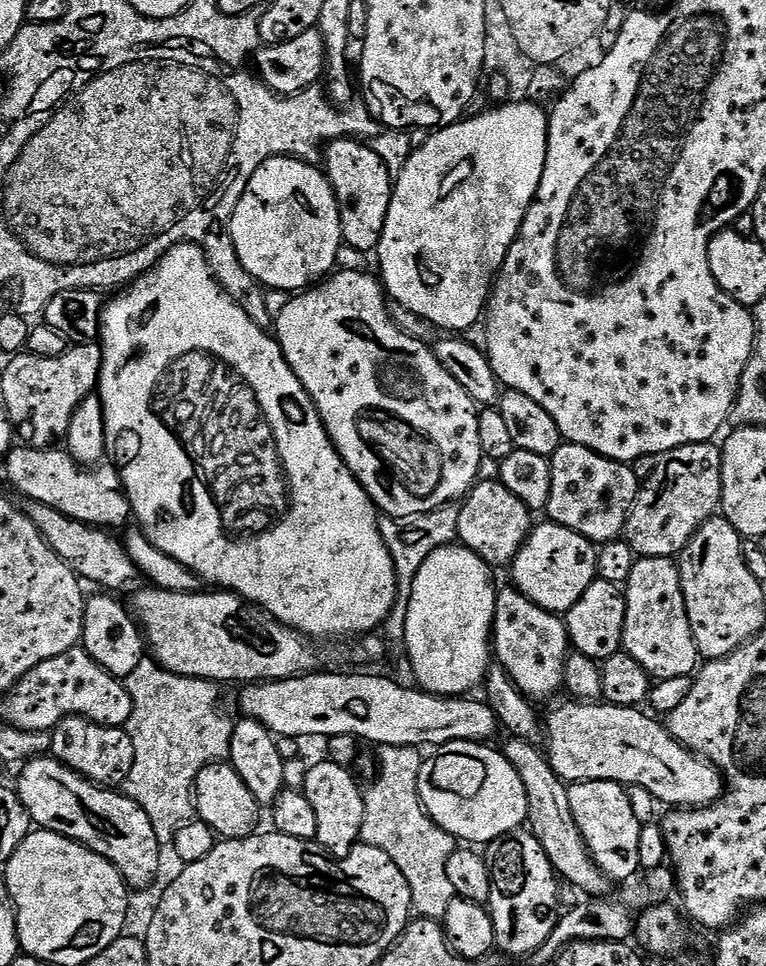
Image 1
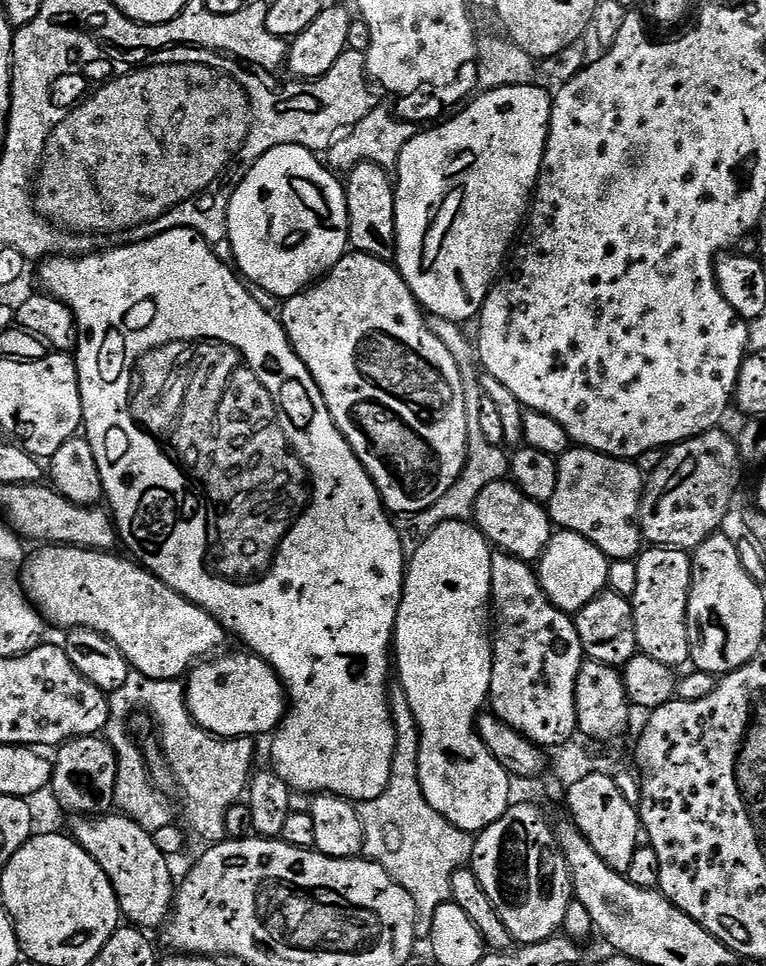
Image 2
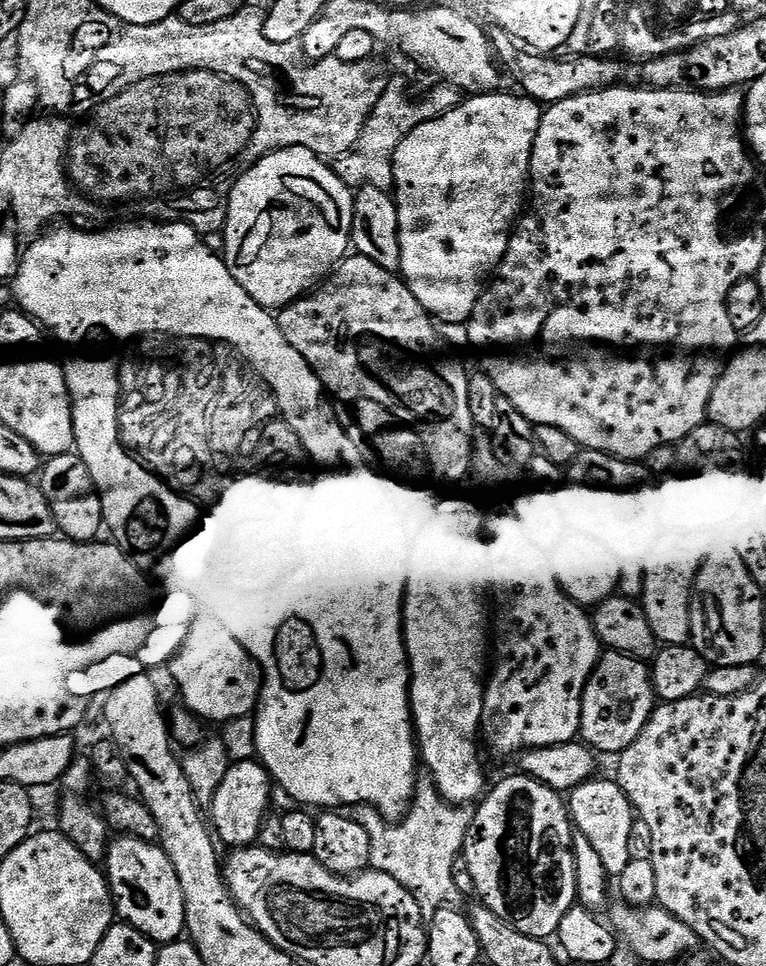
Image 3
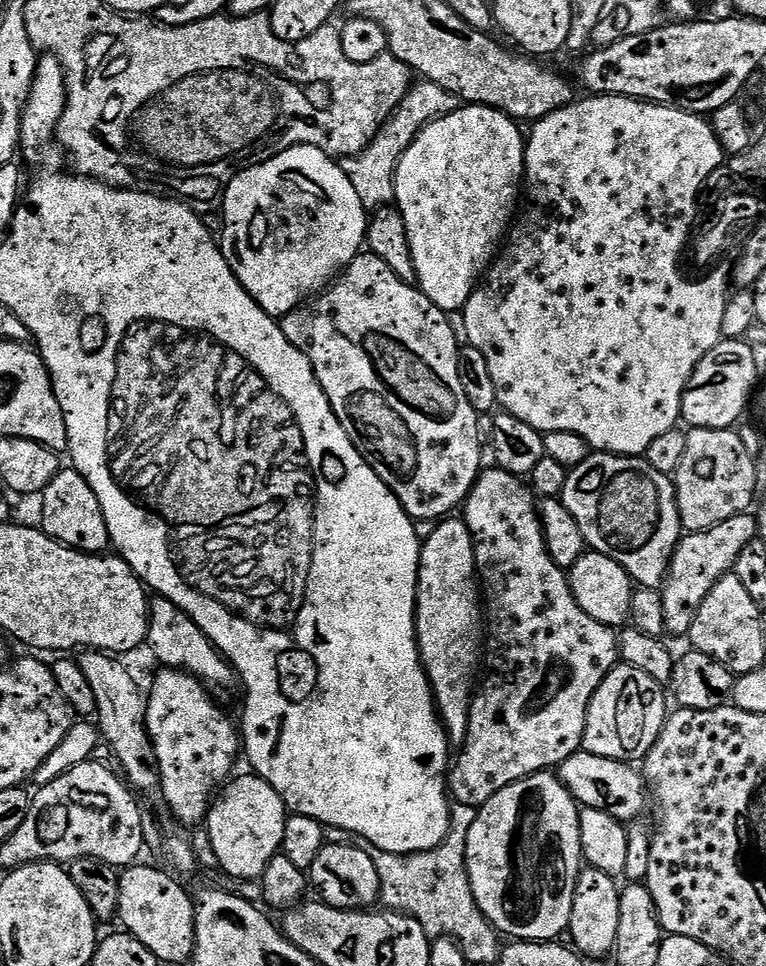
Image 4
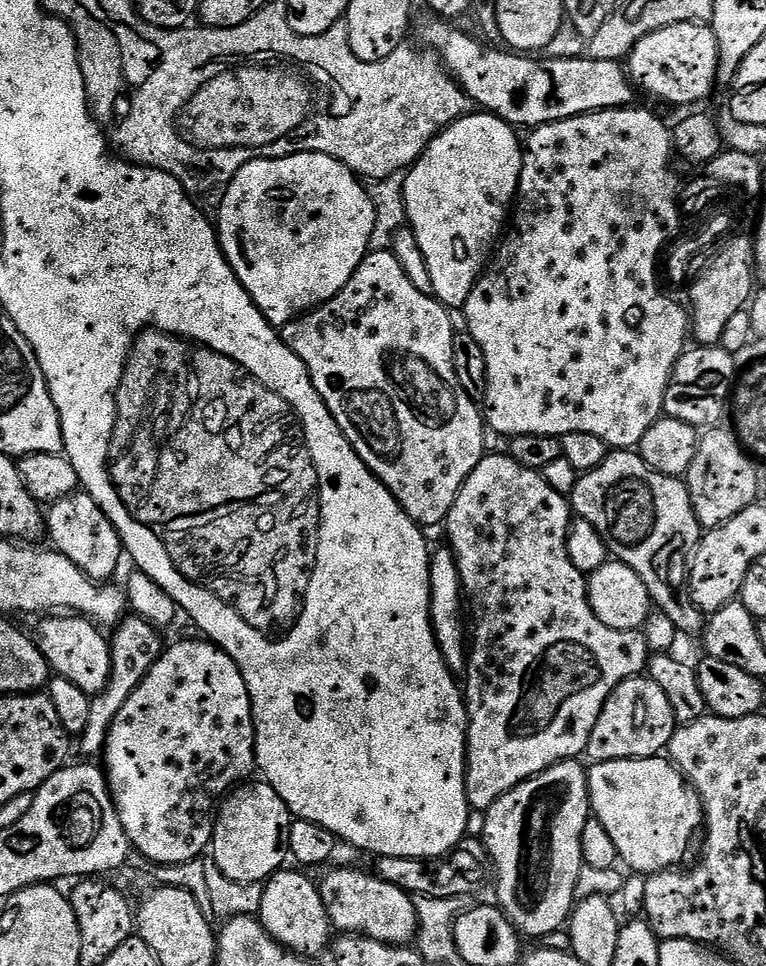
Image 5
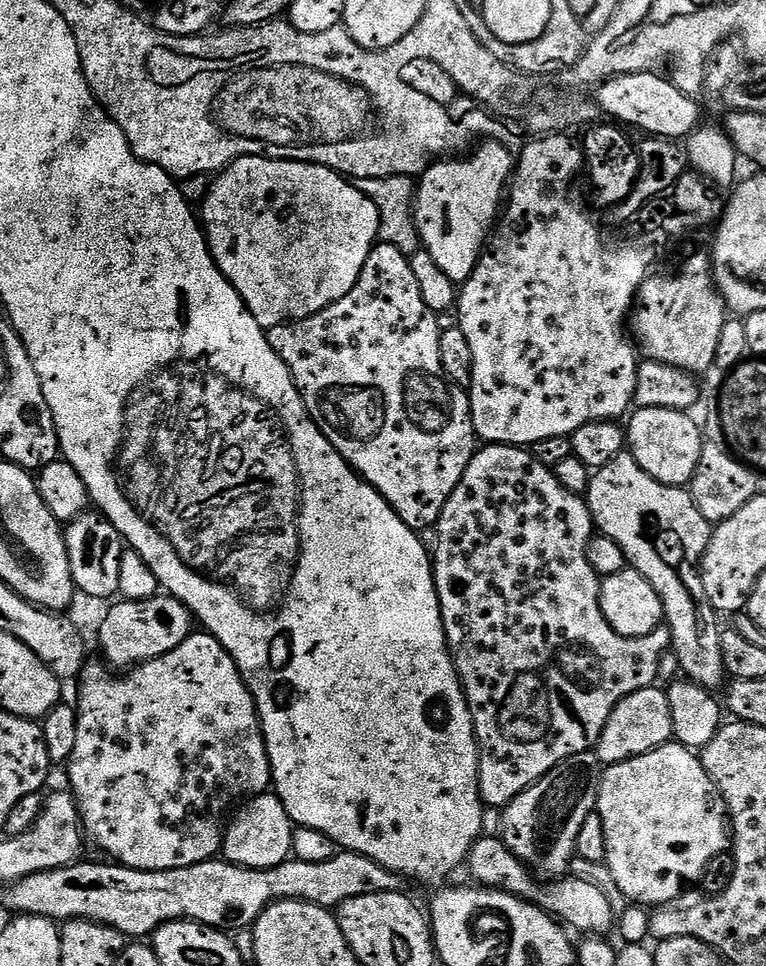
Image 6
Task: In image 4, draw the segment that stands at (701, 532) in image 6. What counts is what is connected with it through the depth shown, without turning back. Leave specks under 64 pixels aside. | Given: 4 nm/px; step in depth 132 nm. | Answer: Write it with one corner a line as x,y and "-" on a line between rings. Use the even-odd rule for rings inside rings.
593,451
582,466
569,471
562,499
566,510
574,514
574,522
582,526
584,543
591,551
614,558
614,562
625,568
639,587
659,589
663,585
676,546
682,539
676,485
671,475
659,473
639,456
615,456
612,452

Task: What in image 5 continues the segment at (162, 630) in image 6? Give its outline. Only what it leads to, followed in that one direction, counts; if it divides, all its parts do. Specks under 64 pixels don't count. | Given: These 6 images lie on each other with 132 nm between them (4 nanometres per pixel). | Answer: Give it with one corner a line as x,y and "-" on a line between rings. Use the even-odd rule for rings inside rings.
125,615
119,624
115,625
110,636
110,649
112,651
112,665
108,685
98,696
91,697
90,722
86,722
86,730
78,738
81,757
94,758
103,751
105,738
108,737
108,727
118,714
118,710
126,704
126,698
134,694
134,690
142,682
142,678
154,666
162,651
160,644
161,633
152,628
141,616

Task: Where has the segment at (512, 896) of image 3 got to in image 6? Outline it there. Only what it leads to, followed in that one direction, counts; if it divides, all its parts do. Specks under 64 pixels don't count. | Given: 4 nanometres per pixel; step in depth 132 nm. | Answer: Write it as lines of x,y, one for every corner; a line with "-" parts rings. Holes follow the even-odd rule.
589,750
582,754
574,754
566,758
560,764
554,766
542,777
537,784
532,784
523,792
511,800
508,807
503,809
504,832
502,839
505,846
518,857
522,863
528,865
533,873
545,872
545,877
559,878
569,871
570,865
576,856
576,843
578,842
578,830
582,830
582,822
591,812
597,811
600,799
600,777
602,765
595,751

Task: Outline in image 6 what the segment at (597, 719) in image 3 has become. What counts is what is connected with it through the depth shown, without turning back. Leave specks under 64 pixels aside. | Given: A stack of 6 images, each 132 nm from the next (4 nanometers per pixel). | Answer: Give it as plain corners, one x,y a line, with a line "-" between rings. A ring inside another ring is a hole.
663,687
643,688
618,702
602,730
595,746
596,757
601,765
621,764
630,758
638,758
647,752
653,752
658,746
673,739
672,719
668,693

